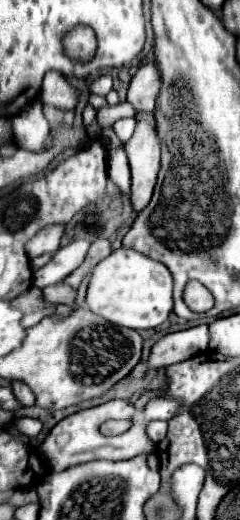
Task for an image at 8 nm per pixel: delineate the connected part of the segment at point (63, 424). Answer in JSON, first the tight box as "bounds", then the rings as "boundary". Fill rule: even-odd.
{"bounds":[37,397,183,473],"boundary":[[[155,397],[143,409],[137,409],[127,399],[111,399],[111,401],[101,403],[97,407],[83,409],[79,413],[73,413],[73,415],[61,419],[49,431],[49,435],[45,437],[45,441],[37,447],[37,453],[39,453],[39,457],[43,459],[43,463],[47,465],[47,469],[51,473],[63,471],[63,469],[79,465],[79,463],[89,463],[93,459],[119,461],[119,459],[131,459],[131,457],[141,455],[141,453],[153,453],[155,445],[153,445],[153,441],[145,433],[147,425],[151,421],[155,421],[155,419],[171,419],[173,415],[177,415],[177,411],[181,409],[181,405],[183,405],[183,401],[173,399],[173,397]],[[107,419],[131,419],[133,427],[129,431],[125,431],[123,435],[105,437],[105,435],[101,435],[99,425],[105,423]]]}

